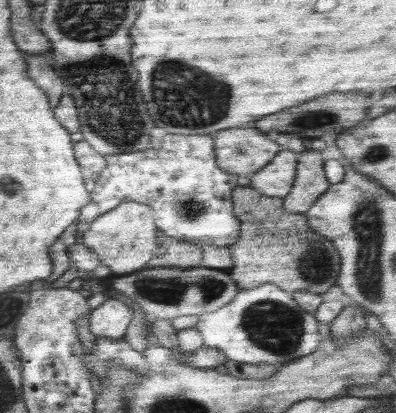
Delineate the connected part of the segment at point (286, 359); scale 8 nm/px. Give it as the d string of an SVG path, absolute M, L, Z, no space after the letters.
M264 284L256 289L241 290L229 304L213 313L201 313L195 327L201 333L205 346L220 349L230 361L283 366L309 356L309 353L313 353L320 346L325 337L319 333L319 324L314 314L305 311L294 301L291 292L285 292L274 284Z

